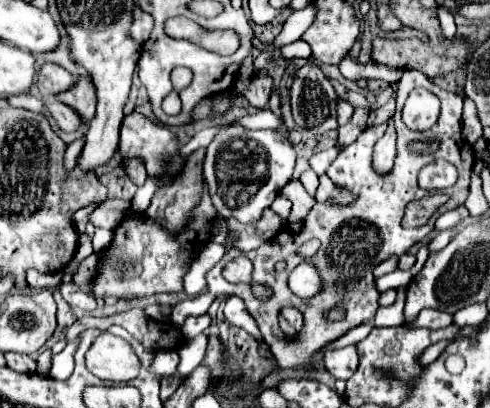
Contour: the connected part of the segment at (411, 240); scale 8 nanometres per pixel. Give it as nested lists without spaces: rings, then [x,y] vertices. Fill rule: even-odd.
[[[404,70],[404,76],[402,76],[402,80],[399,80],[398,83],[398,98],[396,98],[398,154],[396,154],[396,160],[394,160],[394,168],[392,168],[388,174],[384,174],[384,176],[382,176],[382,174],[378,174],[378,172],[372,168],[372,146],[376,144],[376,140],[380,140],[380,138],[384,136],[384,132],[386,132],[386,124],[380,124],[380,126],[374,126],[374,128],[364,130],[364,132],[360,134],[358,142],[354,142],[354,144],[350,144],[350,146],[346,146],[346,148],[342,148],[342,150],[340,150],[338,158],[330,164],[330,168],[328,168],[326,172],[326,174],[330,176],[330,179],[336,185],[340,186],[340,188],[346,188],[346,190],[348,190],[348,192],[352,192],[356,198],[354,198],[350,204],[336,204],[336,202],[316,203],[310,210],[310,214],[304,218],[300,232],[294,236],[294,242],[292,242],[294,246],[300,246],[300,244],[302,244],[302,242],[306,242],[308,238],[318,238],[318,240],[322,242],[322,248],[318,250],[318,254],[314,254],[314,256],[310,258],[310,262],[312,262],[312,264],[320,270],[320,276],[324,278],[324,290],[322,290],[318,296],[308,298],[308,300],[302,300],[302,298],[298,298],[296,294],[292,294],[292,292],[288,290],[286,272],[282,272],[282,274],[274,272],[274,264],[276,264],[278,260],[282,260],[282,258],[286,260],[286,244],[282,244],[282,238],[280,238],[280,236],[276,236],[274,240],[270,240],[270,242],[262,244],[258,250],[250,250],[250,252],[230,250],[230,252],[226,252],[226,254],[224,254],[224,258],[222,258],[222,260],[220,260],[220,262],[218,262],[218,264],[216,264],[216,266],[214,266],[214,268],[206,274],[206,280],[208,280],[208,290],[206,290],[206,294],[200,294],[200,296],[196,296],[196,298],[188,298],[186,302],[178,302],[178,304],[172,308],[172,316],[170,316],[170,320],[172,320],[172,324],[174,324],[174,326],[178,326],[178,328],[180,328],[188,316],[198,316],[198,314],[204,314],[204,312],[206,312],[206,308],[212,304],[212,300],[216,300],[220,294],[224,294],[224,296],[226,296],[226,294],[236,294],[238,298],[242,298],[242,300],[244,300],[244,304],[246,304],[248,312],[250,312],[250,314],[252,314],[252,318],[256,320],[258,330],[260,330],[260,334],[262,334],[264,342],[270,346],[272,354],[276,356],[278,364],[280,364],[282,368],[288,368],[288,366],[308,364],[308,362],[312,360],[312,356],[314,356],[320,348],[324,348],[328,342],[332,342],[332,340],[336,340],[338,336],[346,334],[350,328],[360,326],[362,322],[368,322],[368,320],[372,320],[372,318],[374,318],[374,314],[376,314],[376,310],[378,310],[378,296],[380,296],[380,294],[378,294],[378,290],[376,290],[376,286],[374,286],[372,268],[374,268],[378,262],[382,262],[382,260],[386,260],[386,258],[390,258],[390,256],[400,256],[400,254],[408,252],[408,250],[410,250],[410,248],[418,242],[418,236],[414,234],[414,228],[404,228],[404,226],[400,224],[400,220],[402,220],[402,216],[404,216],[404,208],[406,208],[406,204],[408,204],[408,202],[412,202],[412,200],[416,200],[416,198],[424,198],[424,196],[428,196],[428,194],[430,194],[428,190],[422,190],[422,188],[418,186],[416,176],[418,176],[420,168],[422,168],[424,164],[428,164],[430,160],[434,160],[434,156],[446,158],[448,162],[452,162],[452,164],[458,168],[458,182],[456,182],[452,188],[442,190],[440,194],[450,194],[450,196],[468,196],[470,174],[472,174],[472,164],[474,164],[472,146],[470,146],[470,144],[462,138],[462,130],[460,130],[462,98],[458,98],[454,92],[446,92],[446,90],[439,88],[432,81],[430,81],[427,76],[417,70]],[[416,84],[420,84],[420,86],[424,86],[424,88],[434,91],[434,94],[436,94],[436,96],[440,99],[441,104],[440,115],[438,122],[436,122],[436,126],[426,130],[426,132],[420,132],[420,134],[418,134],[417,131],[408,130],[408,128],[406,128],[406,124],[402,122],[402,104],[404,104],[404,100],[407,99],[408,92],[412,92]],[[420,138],[426,138],[426,140],[436,140],[436,142],[438,142],[438,152],[436,152],[436,154],[432,154],[432,156],[420,156],[418,152],[408,152],[408,144],[412,144],[412,140],[420,140]],[[236,256],[246,256],[246,258],[250,258],[250,260],[252,260],[252,264],[254,264],[252,282],[248,282],[248,284],[230,284],[230,282],[222,276],[222,270],[224,270],[226,262],[230,262],[230,260],[232,260],[232,258],[236,258]],[[252,284],[262,284],[262,286],[268,286],[268,288],[272,290],[270,300],[268,300],[268,302],[260,302],[260,300],[252,294]],[[340,300],[344,300],[344,302],[346,302],[346,318],[344,318],[342,322],[328,322],[324,316],[326,316],[326,314],[328,314],[328,310],[330,310],[336,302],[340,302]],[[284,306],[298,306],[298,310],[302,310],[302,314],[304,314],[304,328],[302,328],[300,338],[298,338],[296,342],[288,340],[288,338],[280,332],[280,328],[278,328],[278,314],[280,314],[280,308],[284,308]]]

